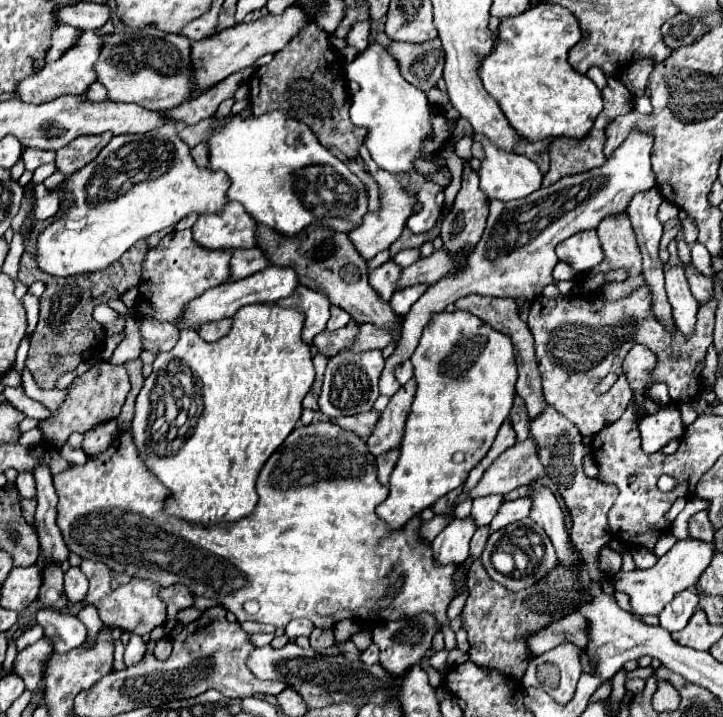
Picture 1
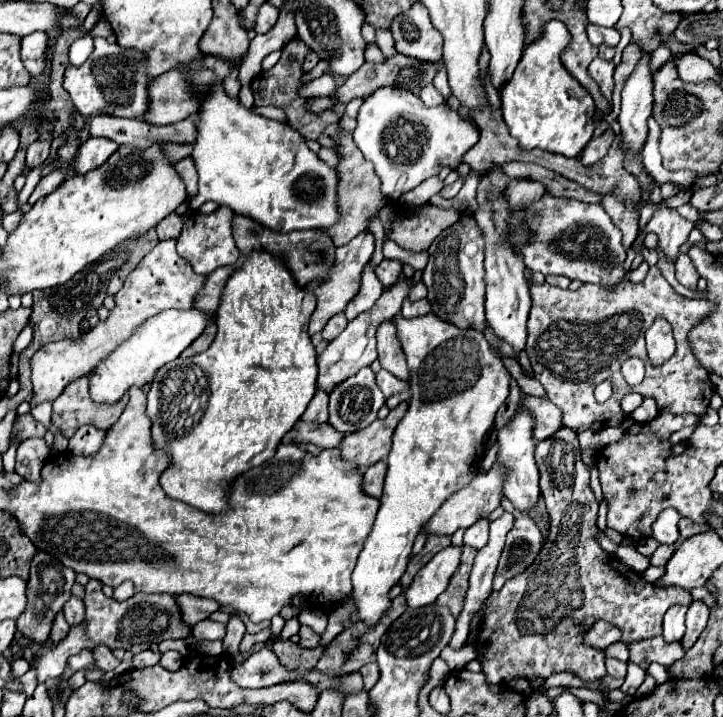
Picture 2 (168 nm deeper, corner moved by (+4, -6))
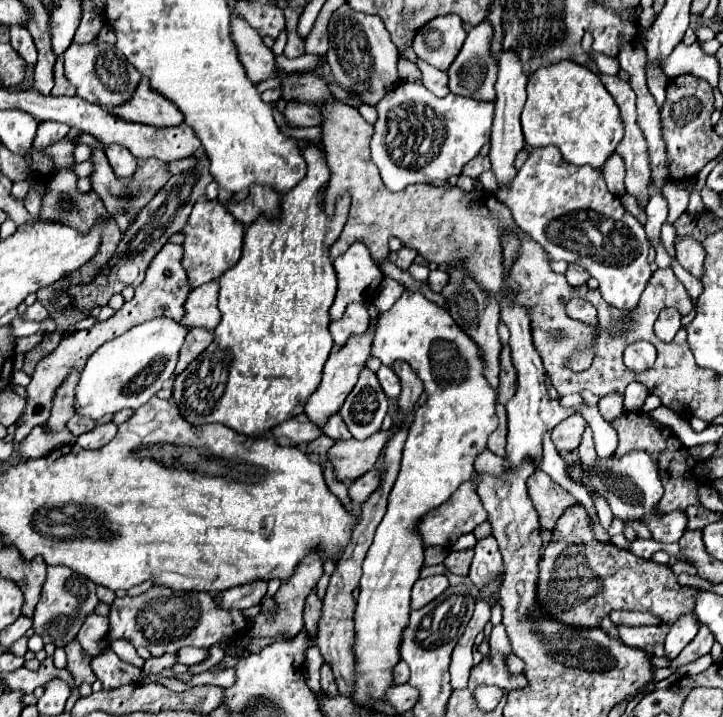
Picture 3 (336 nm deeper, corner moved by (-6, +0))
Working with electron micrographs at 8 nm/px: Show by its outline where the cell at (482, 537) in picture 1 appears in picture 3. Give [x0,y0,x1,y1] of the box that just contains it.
[444,550,472,576]

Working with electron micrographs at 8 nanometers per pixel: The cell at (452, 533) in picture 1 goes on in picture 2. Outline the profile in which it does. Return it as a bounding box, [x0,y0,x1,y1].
[406,546,462,608]

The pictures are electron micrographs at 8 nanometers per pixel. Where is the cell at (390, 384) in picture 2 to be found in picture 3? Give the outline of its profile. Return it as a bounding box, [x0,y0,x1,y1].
[376,366,400,398]

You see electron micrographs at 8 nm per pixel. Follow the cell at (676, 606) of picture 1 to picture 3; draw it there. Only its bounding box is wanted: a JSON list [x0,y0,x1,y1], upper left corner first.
[664,614,698,660]

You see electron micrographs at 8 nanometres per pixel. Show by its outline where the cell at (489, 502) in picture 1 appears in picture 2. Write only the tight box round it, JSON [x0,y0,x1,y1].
[464,518,490,550]

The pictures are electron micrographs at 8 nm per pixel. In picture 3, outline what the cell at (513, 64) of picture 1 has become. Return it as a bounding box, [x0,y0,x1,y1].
[522,62,624,170]

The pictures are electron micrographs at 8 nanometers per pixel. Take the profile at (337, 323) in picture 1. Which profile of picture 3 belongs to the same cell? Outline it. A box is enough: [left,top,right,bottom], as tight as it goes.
[330,302,370,348]

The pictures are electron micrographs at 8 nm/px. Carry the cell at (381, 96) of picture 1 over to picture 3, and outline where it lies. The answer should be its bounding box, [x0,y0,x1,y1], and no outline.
[372,82,494,190]

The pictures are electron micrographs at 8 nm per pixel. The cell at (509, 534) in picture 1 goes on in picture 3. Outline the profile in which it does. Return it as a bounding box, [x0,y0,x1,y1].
[474,450,504,476]

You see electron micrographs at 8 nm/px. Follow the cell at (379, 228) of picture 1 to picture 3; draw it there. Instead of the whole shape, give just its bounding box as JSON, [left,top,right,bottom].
[330,242,384,320]

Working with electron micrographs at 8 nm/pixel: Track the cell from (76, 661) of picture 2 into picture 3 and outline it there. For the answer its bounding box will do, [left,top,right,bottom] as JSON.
[92,650,142,690]

